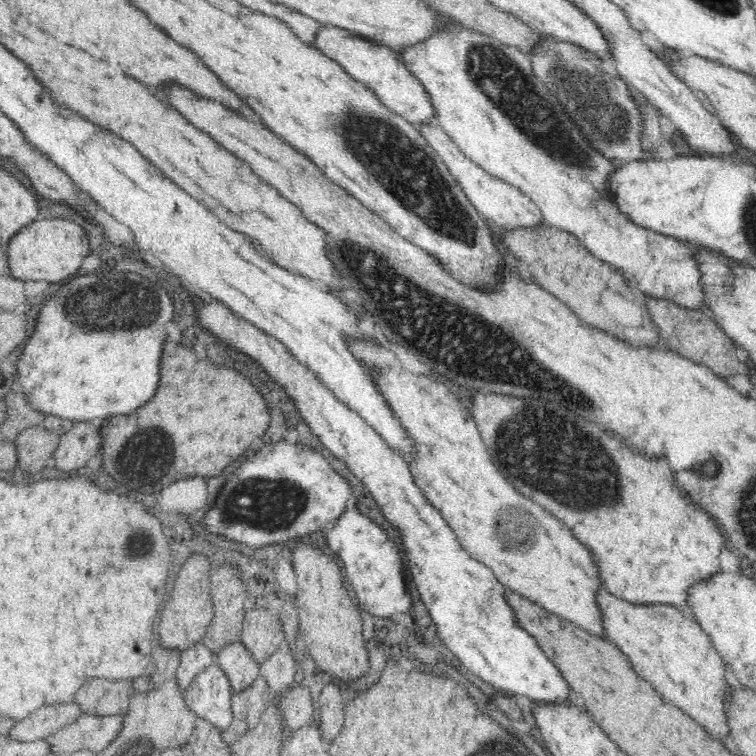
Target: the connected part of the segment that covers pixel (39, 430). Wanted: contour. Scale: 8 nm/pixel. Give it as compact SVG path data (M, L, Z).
M42 425L24 430L13 441L16 445L17 469L37 477L44 462L54 454L60 441L60 433L51 433Z

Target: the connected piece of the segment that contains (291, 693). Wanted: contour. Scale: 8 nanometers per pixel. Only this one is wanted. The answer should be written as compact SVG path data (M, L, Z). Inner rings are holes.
M291 686L280 695L278 705L284 716L284 723L290 730L295 731L308 724L313 724L312 697L308 688L304 686Z

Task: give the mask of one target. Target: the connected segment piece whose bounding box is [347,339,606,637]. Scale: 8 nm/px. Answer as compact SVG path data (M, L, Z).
M350 339L347 346L365 368L375 370L377 377L373 378L373 382L377 390L412 439L415 459L408 466L414 484L423 492L427 501L438 509L470 556L493 570L506 589L538 603L543 609L572 621L593 635L606 637L595 595L598 589L602 589L602 584L593 554L582 542L578 542L578 538L560 519L554 518L550 512L546 514L542 506L534 506L534 502L520 496L514 486L498 472L488 456L488 449L475 420L460 406L458 398L450 394L442 382L434 382L424 374L420 376L410 372L394 352L380 346L378 342Z

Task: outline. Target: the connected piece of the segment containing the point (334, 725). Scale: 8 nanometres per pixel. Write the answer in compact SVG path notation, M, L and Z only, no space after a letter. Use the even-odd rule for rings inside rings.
M336 681L328 682L324 685L321 694L319 695L320 715L324 728L318 724L324 742L330 743L336 738L341 731L345 719L345 706L343 702L347 698L344 694L340 694L342 684Z

